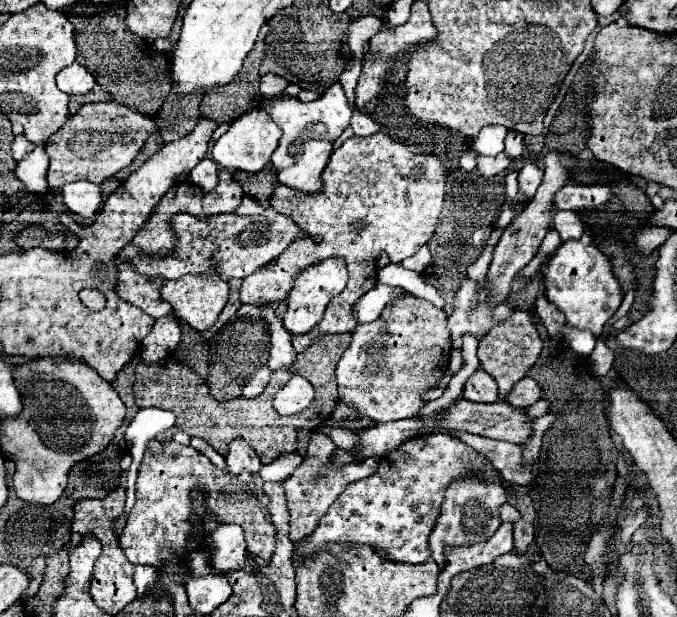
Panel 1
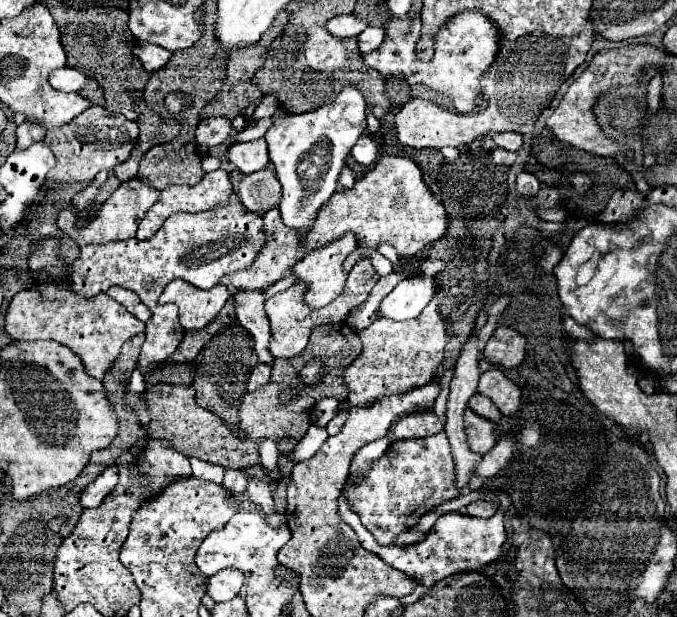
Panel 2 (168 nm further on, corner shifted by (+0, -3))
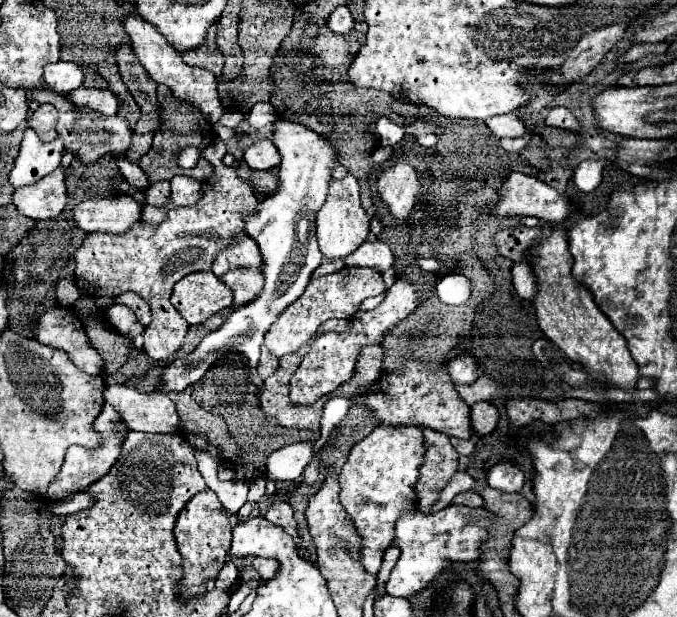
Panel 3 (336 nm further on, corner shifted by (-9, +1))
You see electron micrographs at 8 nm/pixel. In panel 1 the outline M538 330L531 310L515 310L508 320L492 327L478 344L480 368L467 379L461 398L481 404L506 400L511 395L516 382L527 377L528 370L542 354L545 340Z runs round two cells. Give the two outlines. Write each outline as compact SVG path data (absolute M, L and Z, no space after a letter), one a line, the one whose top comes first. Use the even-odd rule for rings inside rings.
M515 310L508 320L492 327L478 344L478 360L482 370L489 373L498 385L499 400L506 400L511 395L514 385L527 377L527 372L539 360L545 340L538 332L531 310Z
M478 368L474 374L467 379L461 393L461 398L467 401L486 404L499 401L499 390L496 380L489 373Z

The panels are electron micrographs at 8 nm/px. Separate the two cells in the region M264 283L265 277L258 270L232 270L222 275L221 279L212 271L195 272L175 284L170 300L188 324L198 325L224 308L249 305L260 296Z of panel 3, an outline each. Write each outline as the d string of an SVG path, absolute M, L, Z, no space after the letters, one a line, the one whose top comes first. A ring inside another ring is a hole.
M232 270L222 275L221 280L233 292L232 306L249 305L263 291L265 277L258 270Z
M203 271L181 278L170 300L188 324L198 325L216 312L230 308L234 295L212 271Z

